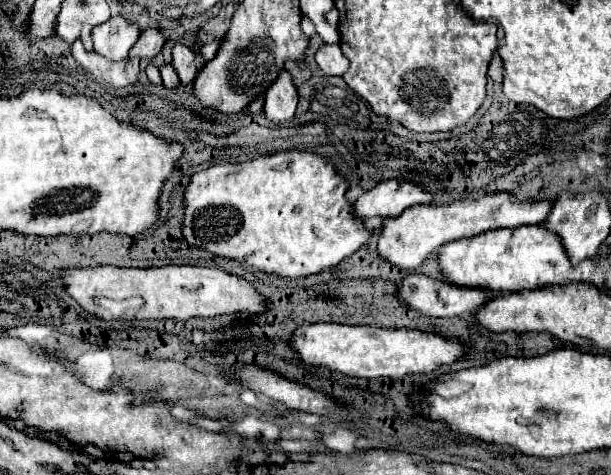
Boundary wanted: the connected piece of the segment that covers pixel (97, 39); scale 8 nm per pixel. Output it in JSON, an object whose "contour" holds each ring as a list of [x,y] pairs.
{"contour":[[[111,17],[109,21],[93,27],[91,31],[95,53],[111,61],[123,61],[129,55],[129,49],[139,39],[137,25],[125,21],[123,17]]]}

